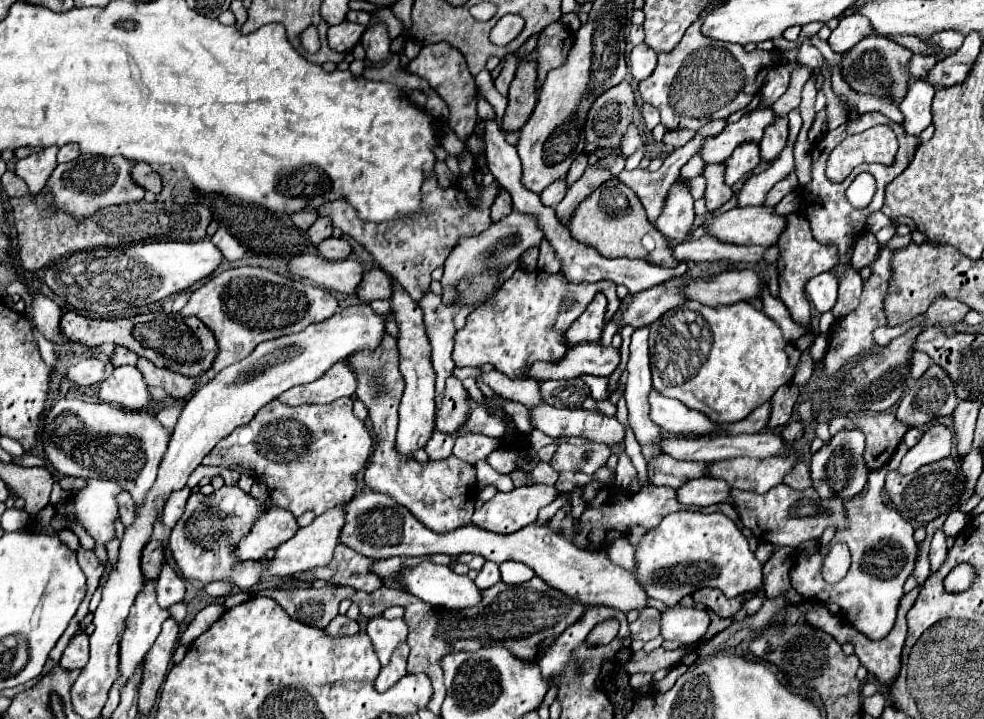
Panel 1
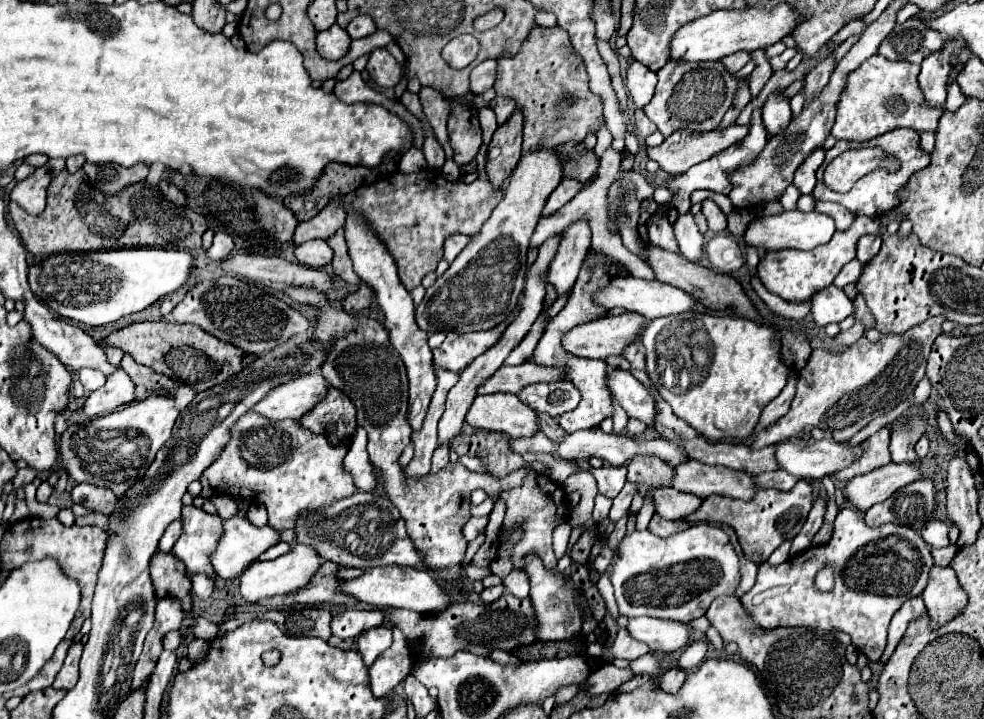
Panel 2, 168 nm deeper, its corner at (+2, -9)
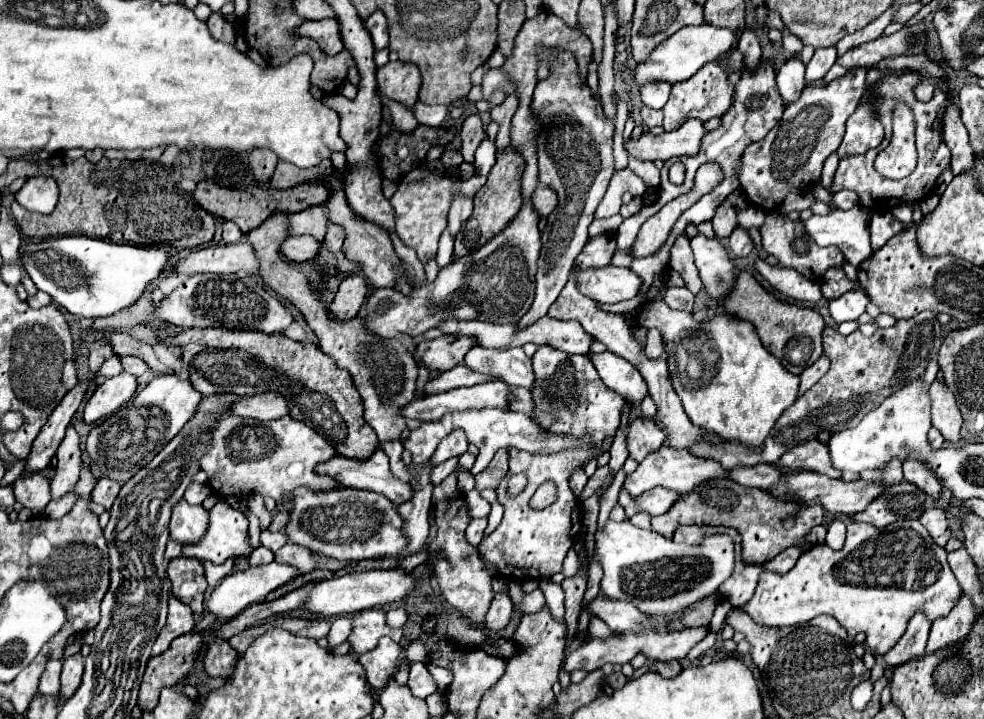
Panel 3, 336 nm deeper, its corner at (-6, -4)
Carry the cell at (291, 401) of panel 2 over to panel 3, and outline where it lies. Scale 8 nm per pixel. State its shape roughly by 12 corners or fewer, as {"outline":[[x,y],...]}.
{"outline":[[277,391],[241,397],[231,415],[259,421],[289,415],[289,401]]}

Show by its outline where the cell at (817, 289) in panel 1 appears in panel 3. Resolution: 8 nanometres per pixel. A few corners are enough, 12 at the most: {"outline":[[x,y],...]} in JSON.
{"outline":[[847,291],[829,301],[835,323],[855,321],[865,313],[869,297]]}

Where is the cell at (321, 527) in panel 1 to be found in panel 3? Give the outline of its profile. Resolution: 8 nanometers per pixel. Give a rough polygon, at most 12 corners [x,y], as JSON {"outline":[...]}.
{"outline":[[267,563],[227,575],[205,609],[233,619],[299,569]]}

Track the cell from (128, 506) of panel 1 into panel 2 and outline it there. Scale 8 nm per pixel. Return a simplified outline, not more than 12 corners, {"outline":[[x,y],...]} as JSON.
{"outline":[[77,484],[71,496],[77,504],[101,514],[115,510],[109,488]]}

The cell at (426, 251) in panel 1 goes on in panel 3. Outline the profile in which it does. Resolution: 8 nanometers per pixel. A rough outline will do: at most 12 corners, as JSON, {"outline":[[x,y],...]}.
{"outline":[[413,169],[391,197],[397,235],[421,263],[435,257],[455,195],[467,181]]}

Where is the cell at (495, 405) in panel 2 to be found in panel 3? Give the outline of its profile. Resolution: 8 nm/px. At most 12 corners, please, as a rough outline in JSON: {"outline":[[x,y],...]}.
{"outline":[[503,381],[425,395],[405,415],[437,421],[469,409],[509,411]]}

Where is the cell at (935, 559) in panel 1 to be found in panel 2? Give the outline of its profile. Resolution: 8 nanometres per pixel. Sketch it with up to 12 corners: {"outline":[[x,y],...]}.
{"outline":[[933,566],[923,600],[931,630],[967,606],[953,568]]}

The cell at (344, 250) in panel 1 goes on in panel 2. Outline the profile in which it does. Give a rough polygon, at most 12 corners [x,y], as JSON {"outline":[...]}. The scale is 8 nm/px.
{"outline":[[323,240],[295,246],[295,258],[309,268],[331,264],[333,250]]}

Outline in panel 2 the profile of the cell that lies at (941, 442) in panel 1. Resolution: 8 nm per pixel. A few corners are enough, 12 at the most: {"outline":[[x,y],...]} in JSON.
{"outline":[[885,464],[855,476],[845,498],[867,512],[921,478],[915,464]]}

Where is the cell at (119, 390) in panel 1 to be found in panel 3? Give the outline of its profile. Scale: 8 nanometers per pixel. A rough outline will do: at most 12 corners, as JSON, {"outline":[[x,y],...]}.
{"outline":[[123,371],[105,379],[85,405],[85,423],[127,405],[137,377]]}

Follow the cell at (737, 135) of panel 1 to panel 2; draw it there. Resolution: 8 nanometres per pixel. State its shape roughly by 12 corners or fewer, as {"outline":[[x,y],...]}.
{"outline":[[749,126],[711,132],[685,128],[647,148],[669,174],[743,140]]}

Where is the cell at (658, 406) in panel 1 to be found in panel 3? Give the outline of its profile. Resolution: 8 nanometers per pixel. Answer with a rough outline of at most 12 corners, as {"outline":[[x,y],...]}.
{"outline":[[609,351],[595,359],[603,383],[631,405],[647,383],[631,363]]}

